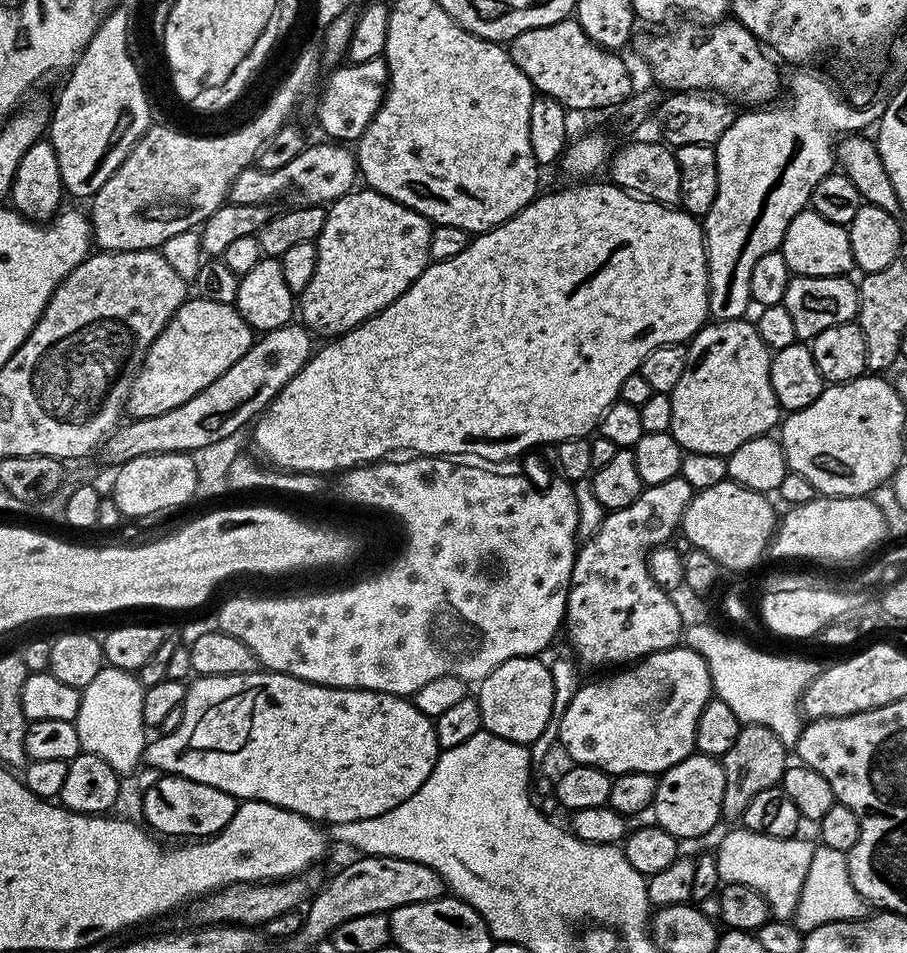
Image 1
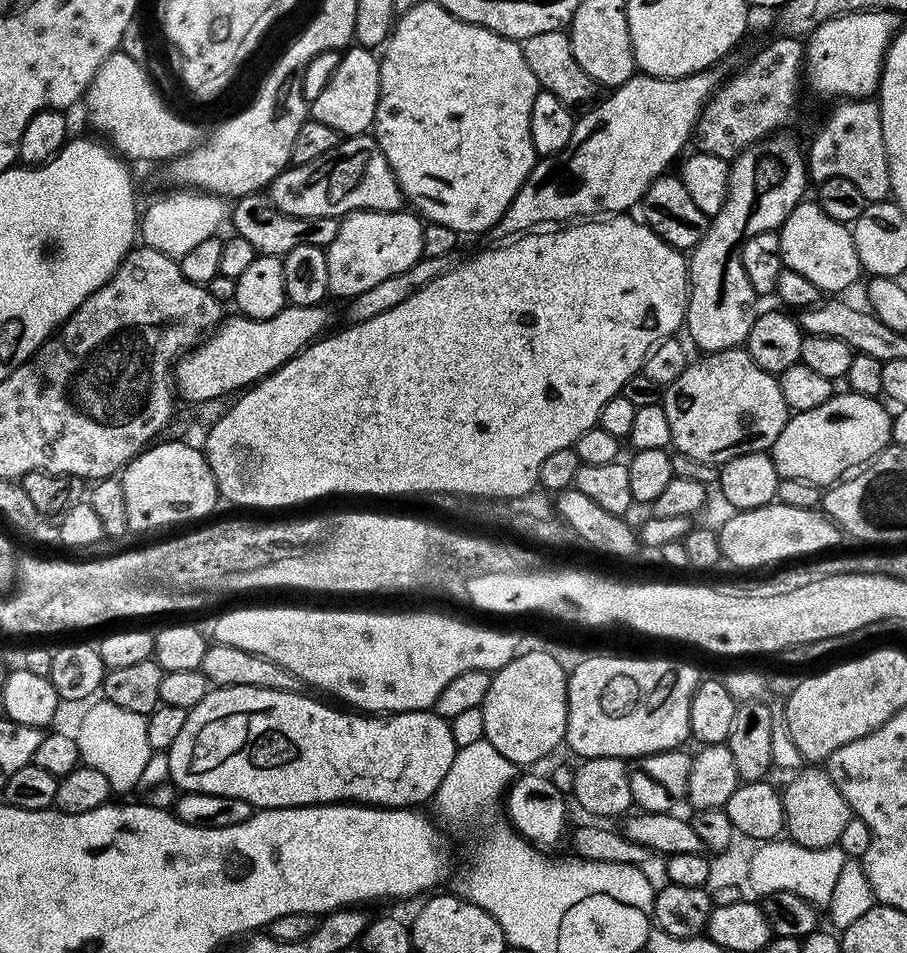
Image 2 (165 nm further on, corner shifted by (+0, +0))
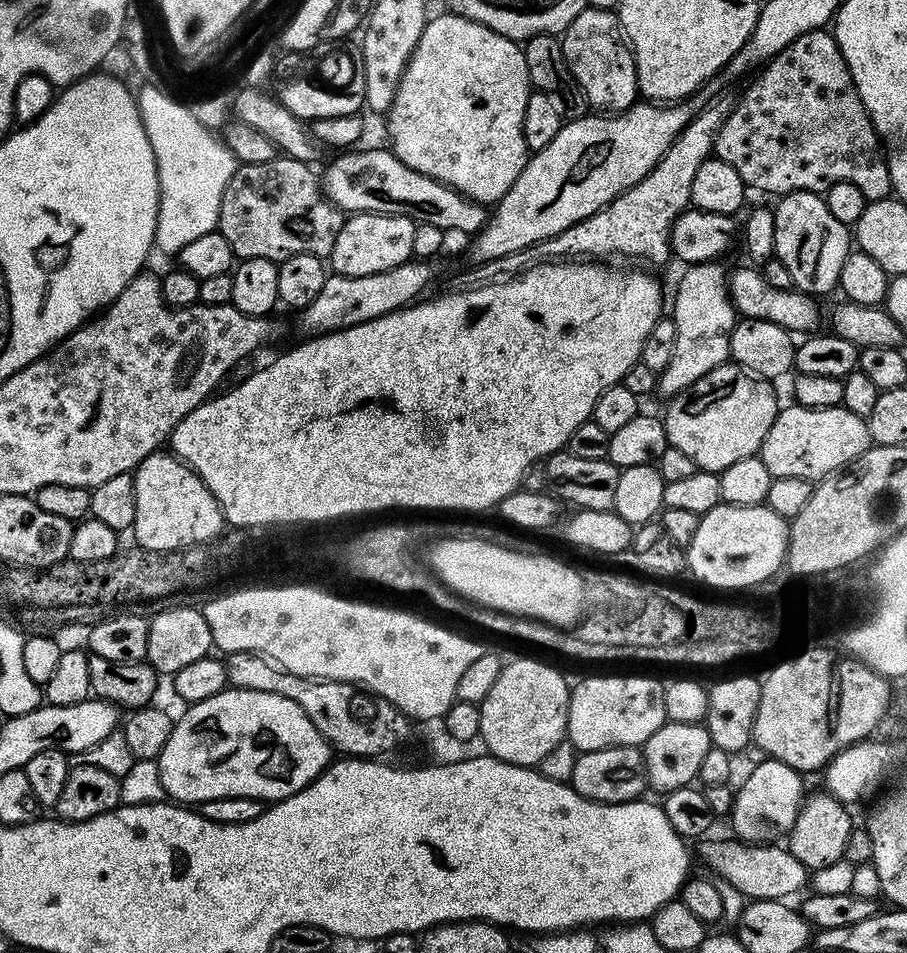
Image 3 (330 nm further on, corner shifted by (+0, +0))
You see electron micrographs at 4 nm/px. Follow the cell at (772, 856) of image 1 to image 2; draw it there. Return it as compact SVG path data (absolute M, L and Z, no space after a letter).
M787 838L765 841L749 864L749 886L753 893L779 894L792 892L813 906L824 906L831 901L838 874L848 859L839 845L829 848L798 846Z

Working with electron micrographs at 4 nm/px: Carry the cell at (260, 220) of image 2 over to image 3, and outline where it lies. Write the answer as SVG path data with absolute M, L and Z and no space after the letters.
M283 154L270 162L240 164L230 178L222 194L218 230L230 242L233 257L240 260L266 258L277 262L294 258L294 254L314 254L321 258L331 257L334 242L342 230L346 216L324 194L321 181L311 172L303 160L292 160Z

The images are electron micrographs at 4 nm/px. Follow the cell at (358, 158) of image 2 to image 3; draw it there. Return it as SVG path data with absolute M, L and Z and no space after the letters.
M387 147L364 148L359 150L344 150L339 153L337 160L332 160L322 172L322 187L325 196L345 214L359 214L361 212L377 212L387 216L405 216L416 221L417 224L429 224L452 232L468 232L475 234L484 227L486 223L486 208L483 204L476 204L457 192L456 189L406 166Z

